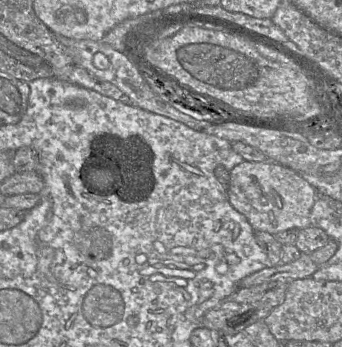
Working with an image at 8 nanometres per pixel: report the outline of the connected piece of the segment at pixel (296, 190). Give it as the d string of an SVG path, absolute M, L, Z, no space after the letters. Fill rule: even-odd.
M243 160L230 172L229 202L246 217L254 231L275 235L289 229L300 230L311 226L310 212L317 196L317 190L296 171L269 160Z

